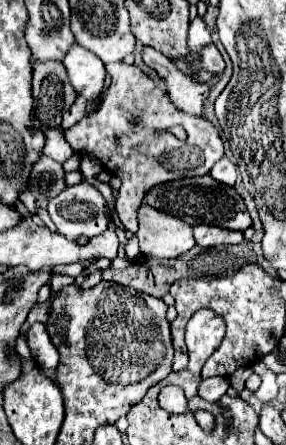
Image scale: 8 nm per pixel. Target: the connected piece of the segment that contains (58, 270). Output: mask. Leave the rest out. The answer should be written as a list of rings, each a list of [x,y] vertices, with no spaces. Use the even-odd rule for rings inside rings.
[[[77,262],[77,264],[69,264],[69,266],[55,266],[51,268],[51,274],[69,274],[69,276],[79,276],[83,272],[83,268],[89,266],[89,264],[83,264],[83,262]]]

